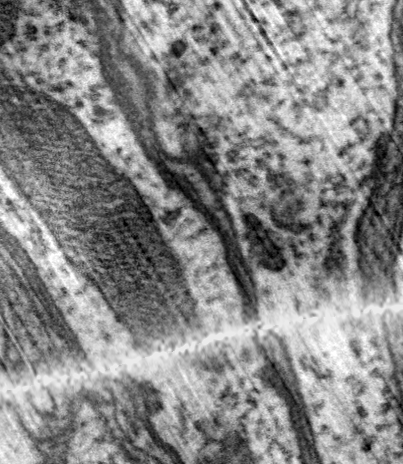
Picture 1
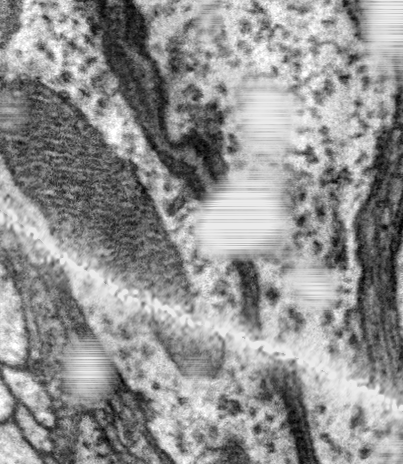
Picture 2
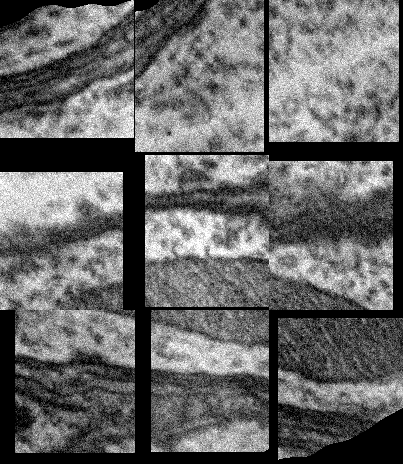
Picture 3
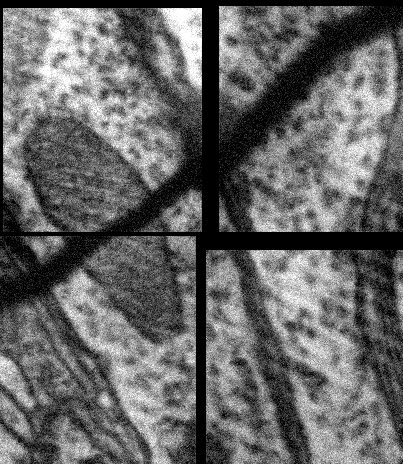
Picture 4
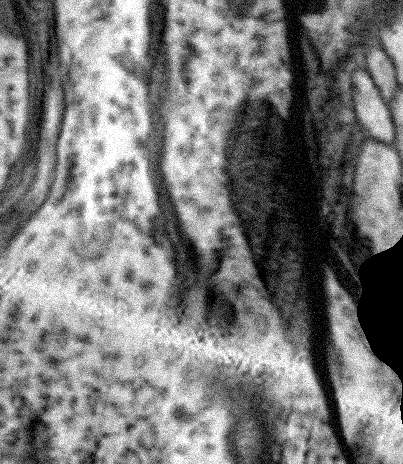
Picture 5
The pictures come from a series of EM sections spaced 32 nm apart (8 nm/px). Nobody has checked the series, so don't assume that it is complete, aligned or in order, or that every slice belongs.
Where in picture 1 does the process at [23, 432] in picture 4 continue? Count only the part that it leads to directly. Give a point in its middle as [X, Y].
[35, 422]

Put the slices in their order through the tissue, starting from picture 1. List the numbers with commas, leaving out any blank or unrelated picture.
1, 2, 3, 5, 4

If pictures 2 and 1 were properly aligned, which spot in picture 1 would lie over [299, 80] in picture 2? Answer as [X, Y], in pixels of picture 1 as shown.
[297, 88]

